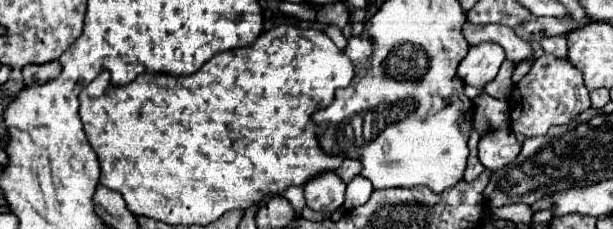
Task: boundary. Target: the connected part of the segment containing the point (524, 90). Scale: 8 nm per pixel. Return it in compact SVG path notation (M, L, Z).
M542 54L532 60L530 72L516 84L510 98L510 122L512 130L524 136L540 136L546 134L550 126L558 126L570 122L578 114L590 108L588 90L582 82L582 72L566 58L558 58L552 54Z

